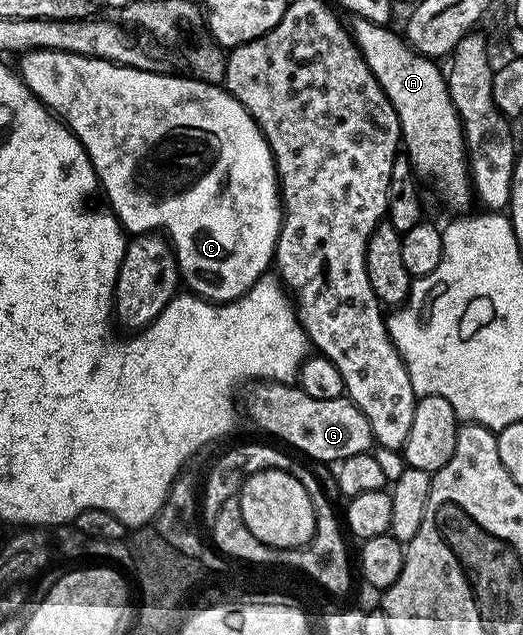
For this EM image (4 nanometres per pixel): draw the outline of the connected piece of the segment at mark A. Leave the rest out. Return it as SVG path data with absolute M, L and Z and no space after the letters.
M352 16L349 28L355 45L361 51L369 71L381 83L389 103L393 103L393 111L399 116L399 131L401 134L401 145L405 155L411 161L416 174L420 178L428 177L433 188L439 192L439 197L451 209L455 211L467 211L473 205L473 190L471 187L471 172L467 166L467 144L463 138L463 124L457 115L457 107L453 107L453 99L449 95L449 87L444 70L438 69L436 62L423 53L411 48L402 36L399 37L387 25L378 25L364 17Z

